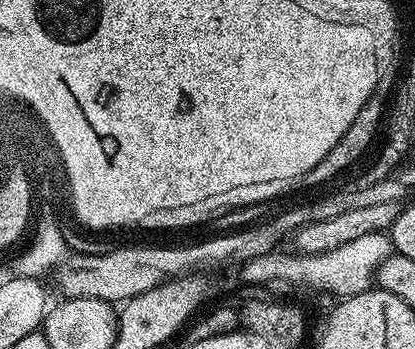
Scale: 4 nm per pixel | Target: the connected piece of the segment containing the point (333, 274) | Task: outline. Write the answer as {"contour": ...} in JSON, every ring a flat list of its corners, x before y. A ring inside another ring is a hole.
{"contour":[[386,233,362,234,344,246,335,250,327,250,323,254,306,256,289,250,276,250,266,256,257,257,257,264,250,260,244,261,249,265,249,286,264,286,282,280,285,284,294,284,297,288,314,288,317,292,330,292,336,298,354,296,360,292,370,291,374,287,375,277,379,266,388,256,394,255,392,239]]}

